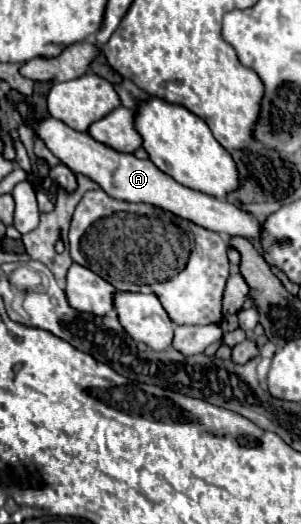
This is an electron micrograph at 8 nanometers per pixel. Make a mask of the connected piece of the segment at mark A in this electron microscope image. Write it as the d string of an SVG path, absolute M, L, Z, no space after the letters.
M18 103L18 111L28 121L28 125L34 129L34 133L48 145L48 149L64 165L68 165L74 173L82 173L82 175L90 177L92 181L96 181L108 195L122 199L122 201L134 201L134 203L140 201L140 203L160 207L160 209L170 211L178 217L184 217L184 219L188 219L188 221L192 221L192 223L196 223L208 231L216 231L224 237L244 237L244 239L254 239L258 243L262 241L264 225L252 213L246 213L228 201L222 201L222 199L216 199L212 195L188 189L188 187L180 185L178 181L174 181L164 171L160 171L150 159L138 159L132 153L114 151L112 147L106 147L106 145L98 143L96 139L92 139L88 133L74 131L54 117L38 121L32 115L30 107L24 103Z

